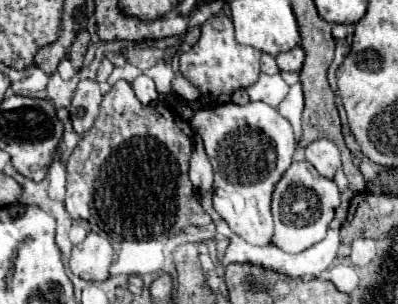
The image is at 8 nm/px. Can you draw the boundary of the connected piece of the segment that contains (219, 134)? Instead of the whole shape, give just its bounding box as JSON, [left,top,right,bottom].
[191,102,295,244]

